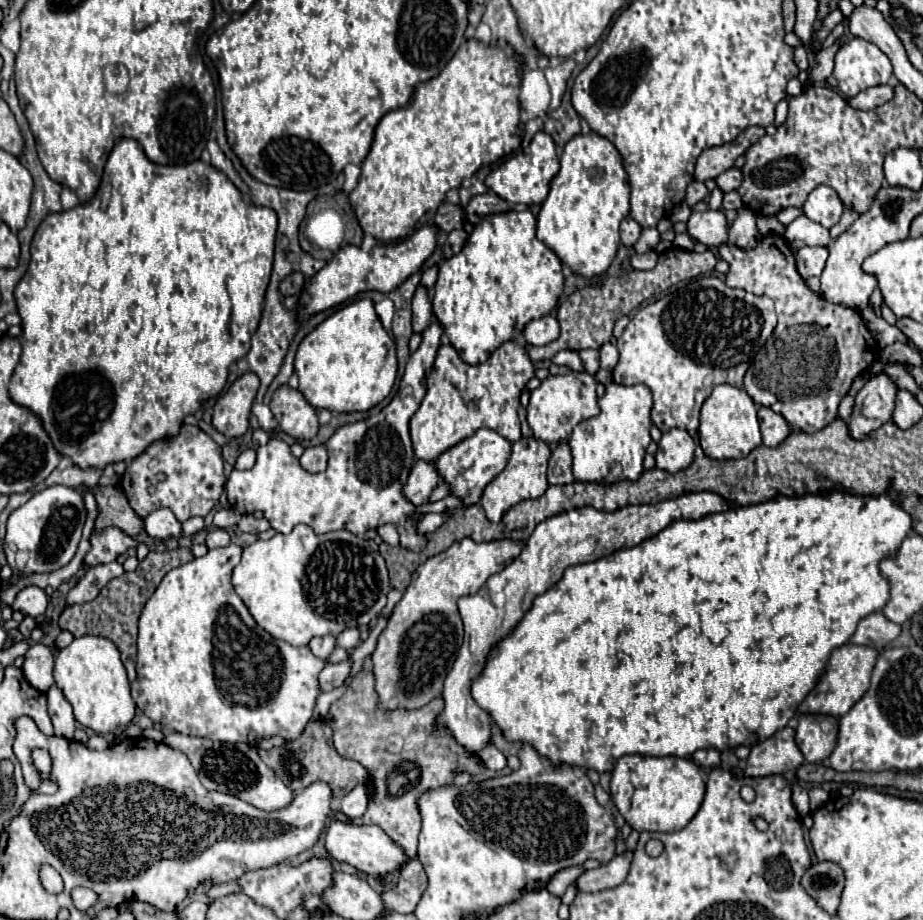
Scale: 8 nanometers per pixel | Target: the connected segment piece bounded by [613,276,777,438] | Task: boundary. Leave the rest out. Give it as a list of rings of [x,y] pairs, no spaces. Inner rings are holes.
[[[693,278],[679,282],[667,296],[659,298],[653,304],[643,306],[627,324],[625,332],[617,340],[619,364],[613,370],[613,382],[617,384],[647,384],[653,392],[653,410],[651,420],[661,430],[667,432],[671,428],[683,428],[693,438],[699,430],[701,406],[709,398],[711,390],[717,384],[731,384],[741,388],[743,376],[753,362],[757,350],[765,344],[777,324],[773,300],[767,296],[755,296],[739,288],[729,288],[721,278]]]

